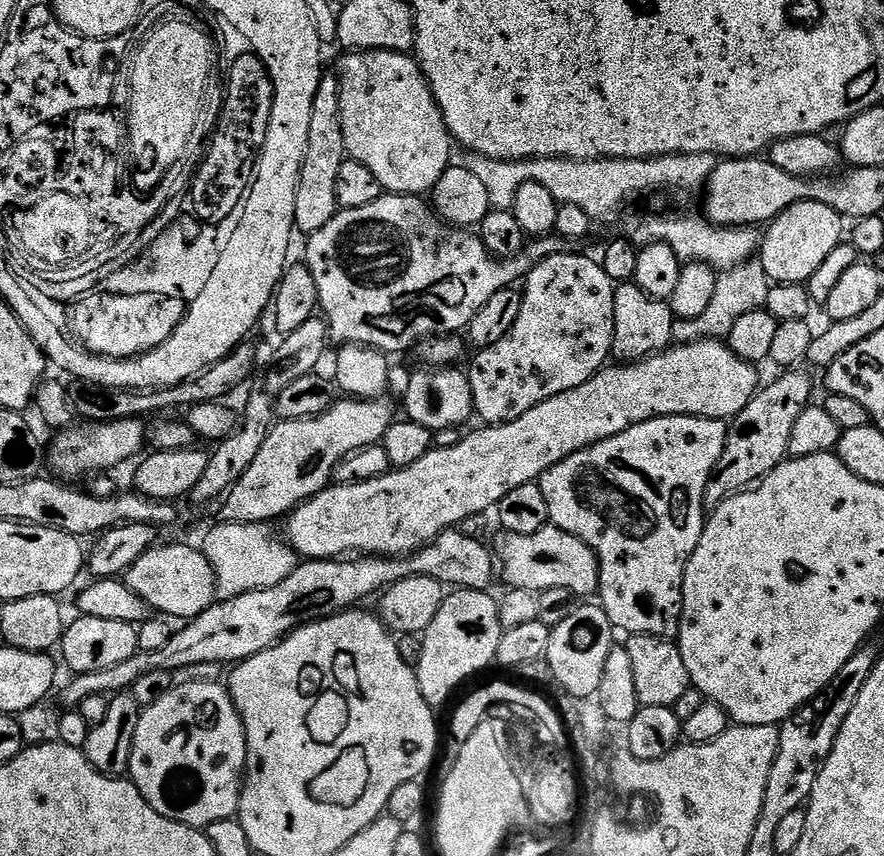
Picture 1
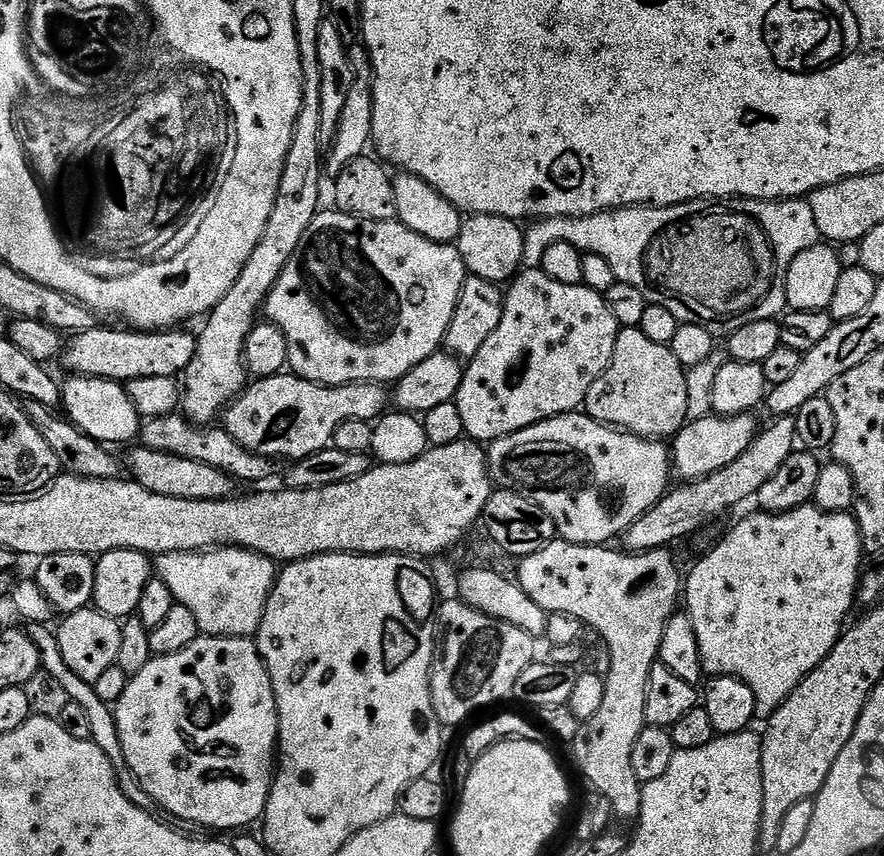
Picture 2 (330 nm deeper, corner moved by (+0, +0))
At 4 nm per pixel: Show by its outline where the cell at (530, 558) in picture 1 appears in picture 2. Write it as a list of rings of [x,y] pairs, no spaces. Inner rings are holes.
[[[780,418],[768,429],[761,431],[753,440],[750,447],[743,452],[730,466],[718,470],[701,480],[689,480],[681,483],[681,488],[673,487],[665,492],[664,497],[655,504],[642,518],[638,518],[623,533],[622,540],[625,540],[629,552],[649,552],[655,548],[668,548],[675,540],[684,540],[691,532],[699,530],[703,524],[711,522],[715,516],[723,514],[727,508],[740,504],[743,500],[751,501],[762,486],[770,478],[774,478],[778,466],[790,458],[790,454],[797,447],[796,422],[792,418]]]

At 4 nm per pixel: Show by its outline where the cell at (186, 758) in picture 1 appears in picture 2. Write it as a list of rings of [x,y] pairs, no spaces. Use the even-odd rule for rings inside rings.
[[[201,635],[194,642],[190,642],[190,646],[186,646],[186,650],[178,650],[178,654],[166,654],[165,656],[153,656],[150,662],[146,662],[146,666],[142,666],[142,670],[138,670],[138,674],[134,674],[128,681],[126,686],[126,694],[122,694],[122,698],[114,705],[116,722],[118,728],[118,738],[121,739],[122,751],[125,754],[125,760],[129,764],[130,770],[136,776],[138,782],[142,786],[142,790],[150,794],[154,801],[161,805],[167,812],[168,816],[177,816],[180,819],[188,819],[190,822],[198,823],[201,829],[207,828],[238,828],[234,830],[244,830],[247,824],[252,824],[261,819],[264,814],[264,807],[268,801],[268,795],[272,789],[272,781],[274,779],[274,765],[278,760],[278,741],[280,739],[280,723],[278,722],[278,710],[276,709],[276,699],[274,698],[274,686],[270,682],[270,674],[264,665],[264,659],[260,657],[260,651],[256,649],[255,639],[246,636],[206,636]]]

